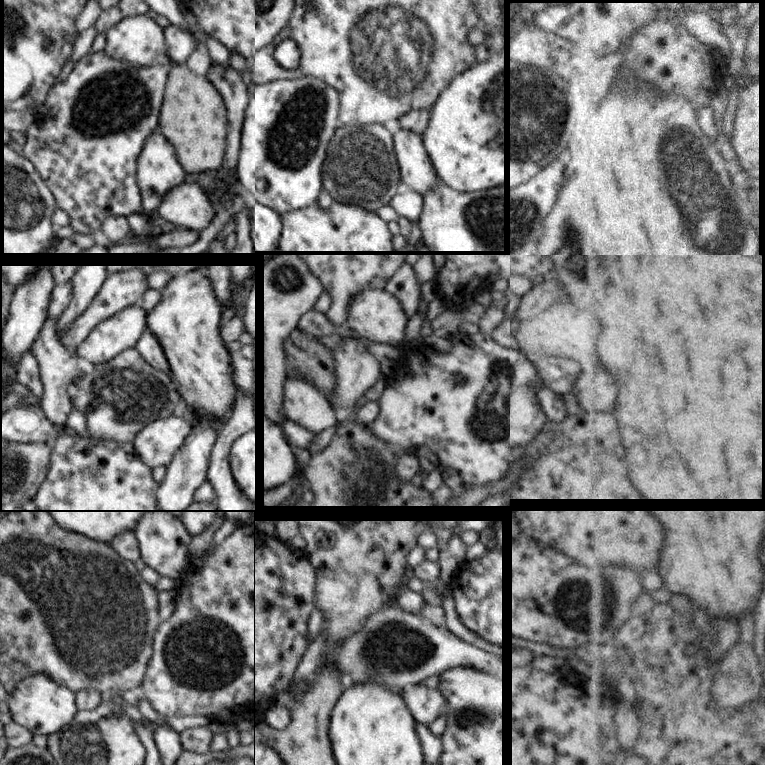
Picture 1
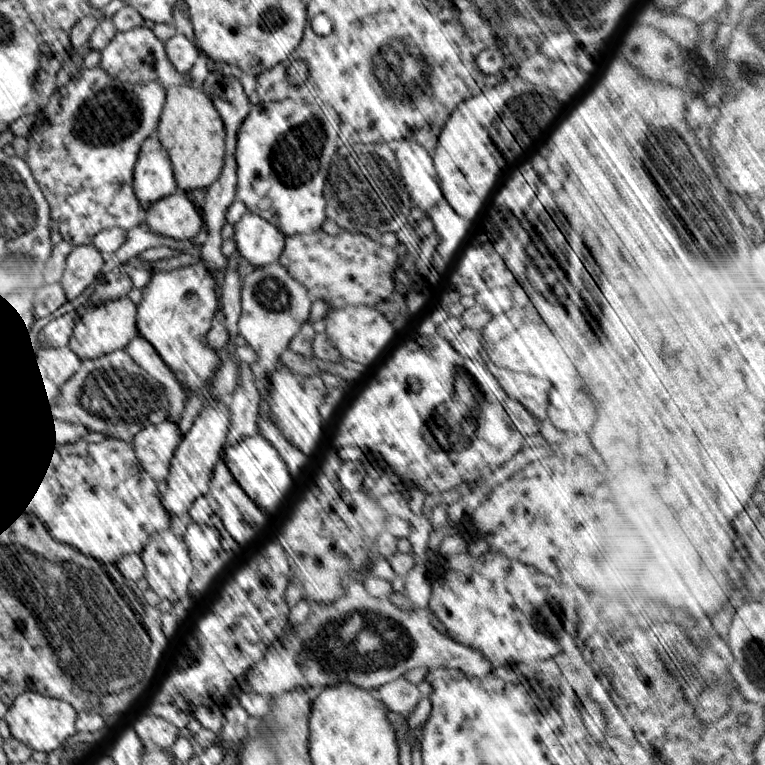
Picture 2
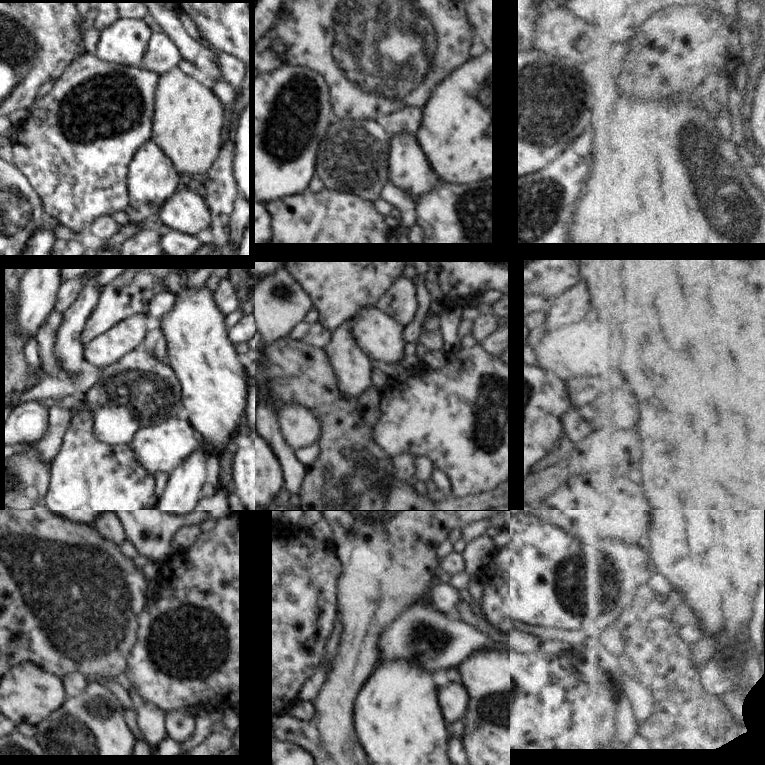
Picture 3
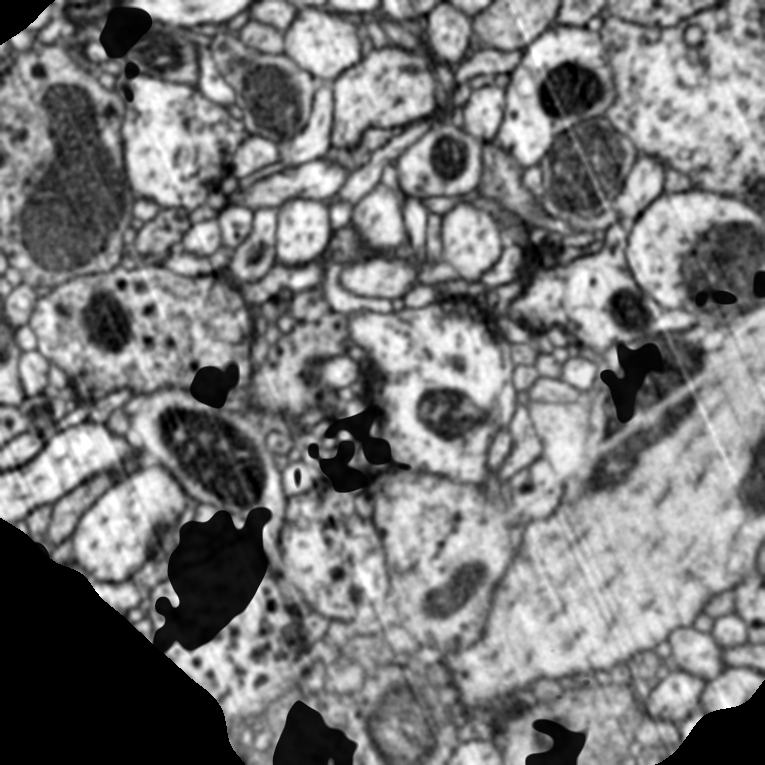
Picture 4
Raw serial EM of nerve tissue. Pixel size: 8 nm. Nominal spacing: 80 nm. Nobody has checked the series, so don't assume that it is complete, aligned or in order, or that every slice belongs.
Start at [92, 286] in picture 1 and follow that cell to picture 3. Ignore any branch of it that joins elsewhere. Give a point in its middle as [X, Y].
[70, 350]

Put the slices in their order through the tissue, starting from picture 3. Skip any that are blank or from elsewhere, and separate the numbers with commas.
3, 1, 2, 4

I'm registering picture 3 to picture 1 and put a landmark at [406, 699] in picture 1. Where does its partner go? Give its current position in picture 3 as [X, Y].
[430, 689]

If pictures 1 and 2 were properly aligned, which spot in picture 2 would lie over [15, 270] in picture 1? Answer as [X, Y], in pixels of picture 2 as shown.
[9, 263]

